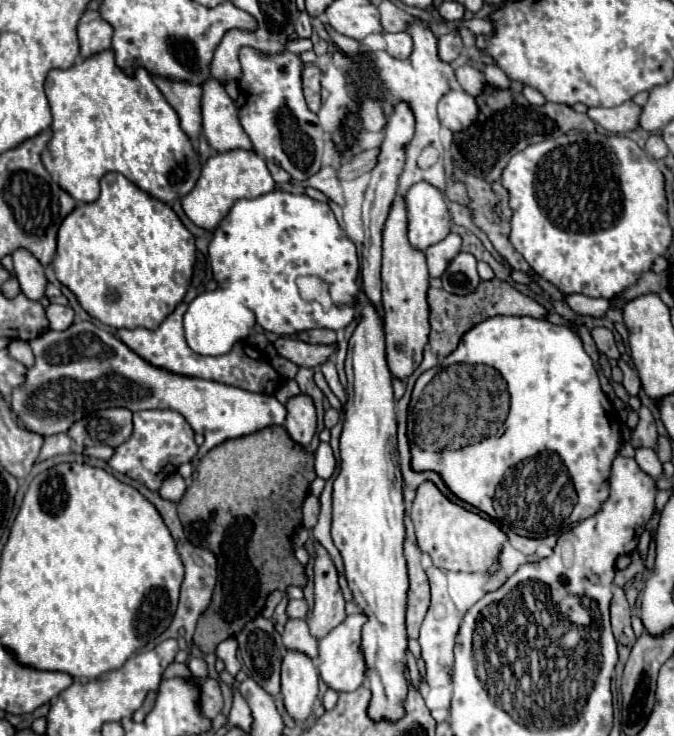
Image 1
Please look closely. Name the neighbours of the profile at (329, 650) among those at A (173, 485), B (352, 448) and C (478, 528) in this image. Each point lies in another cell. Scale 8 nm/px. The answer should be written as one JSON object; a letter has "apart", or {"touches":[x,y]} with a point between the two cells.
{"A":"apart","B":{"touches":[360,647]},"C":"apart"}

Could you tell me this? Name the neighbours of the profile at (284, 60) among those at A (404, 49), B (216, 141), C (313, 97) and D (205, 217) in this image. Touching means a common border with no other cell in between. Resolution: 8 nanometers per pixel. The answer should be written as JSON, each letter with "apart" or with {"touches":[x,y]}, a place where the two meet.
{"A":"apart","B":{"touches":[242,126]},"C":{"touches":[303,92]},"D":{"touches":[259,155]}}

